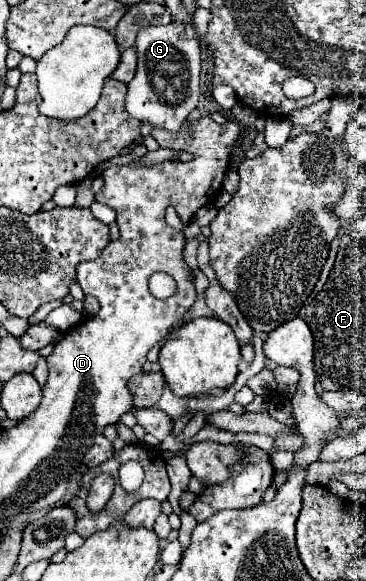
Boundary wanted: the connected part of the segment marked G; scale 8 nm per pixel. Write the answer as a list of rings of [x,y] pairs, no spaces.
[[[172,21],[164,27],[146,27],[136,39],[138,71],[128,85],[126,111],[152,127],[178,133],[184,119],[198,107],[200,97],[200,43],[190,23]]]

